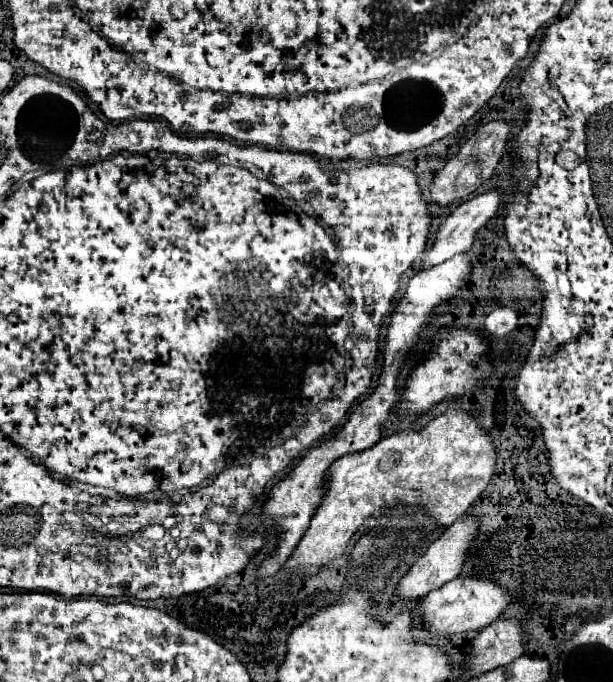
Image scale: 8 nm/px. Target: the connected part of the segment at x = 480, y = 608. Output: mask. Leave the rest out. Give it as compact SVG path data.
M455 577L453 581L447 581L443 587L431 591L427 597L421 599L421 609L425 615L425 621L431 625L435 633L449 635L449 633L463 633L463 631L479 631L493 621L497 621L511 605L511 591L503 589L497 581L481 579L481 577Z

